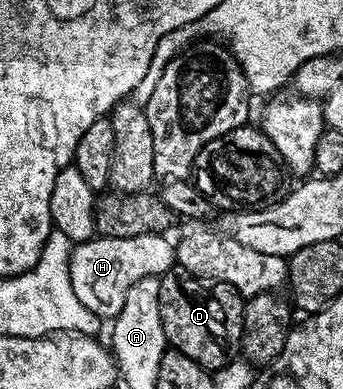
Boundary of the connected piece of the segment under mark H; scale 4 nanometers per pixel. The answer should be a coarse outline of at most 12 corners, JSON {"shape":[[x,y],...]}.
{"shape":[[167,235],[81,240],[70,286],[114,318],[134,282],[174,264]]}

